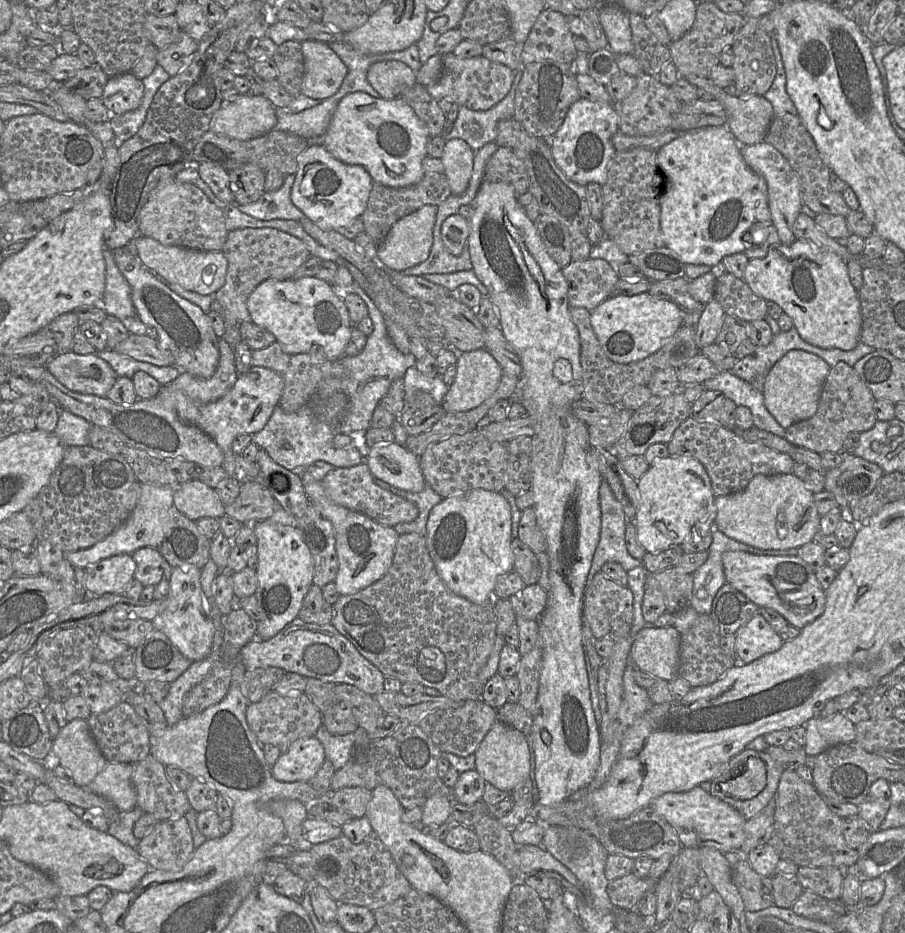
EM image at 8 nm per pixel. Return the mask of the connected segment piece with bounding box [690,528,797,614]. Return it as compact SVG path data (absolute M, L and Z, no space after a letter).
M714 528L712 543L707 549L708 558L693 572L693 590L690 606L698 614L710 614L713 599L726 583L722 555L727 551L744 551L755 555L797 556L797 548L783 550L759 549L736 541Z

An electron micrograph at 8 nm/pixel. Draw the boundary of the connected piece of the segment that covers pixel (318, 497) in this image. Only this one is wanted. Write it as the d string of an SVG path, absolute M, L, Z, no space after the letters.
M305 481L304 489L310 504L329 520L334 528L338 571L334 580L340 596L354 594L381 579L389 570L399 534L393 527L376 523L365 514L334 503L325 493L320 481Z

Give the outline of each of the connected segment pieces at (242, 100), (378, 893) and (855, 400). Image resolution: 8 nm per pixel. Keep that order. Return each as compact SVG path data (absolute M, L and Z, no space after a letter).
M240 94L212 116L209 129L237 140L267 134L277 123L276 107L263 95Z
M374 831L359 844L354 844L348 837L341 835L327 842L314 844L310 851L317 860L315 881L326 888L338 903L367 907L375 911L413 889Z
M838 362L836 366L831 367L826 377L816 413L811 418L787 428L785 439L796 447L819 454L841 453L850 433L862 433L875 425L878 420L873 409L876 400L855 369L845 362Z

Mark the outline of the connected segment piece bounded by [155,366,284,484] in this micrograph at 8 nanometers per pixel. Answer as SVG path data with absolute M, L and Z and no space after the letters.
M252 366L247 372L239 374L233 387L220 399L208 404L199 404L190 399L183 391L162 387L156 398L163 406L175 410L179 418L199 427L212 437L224 453L222 467L241 484L248 481L246 472L235 460L232 440L240 434L254 435L261 431L269 421L275 407L279 404L284 389L283 378L274 370Z

